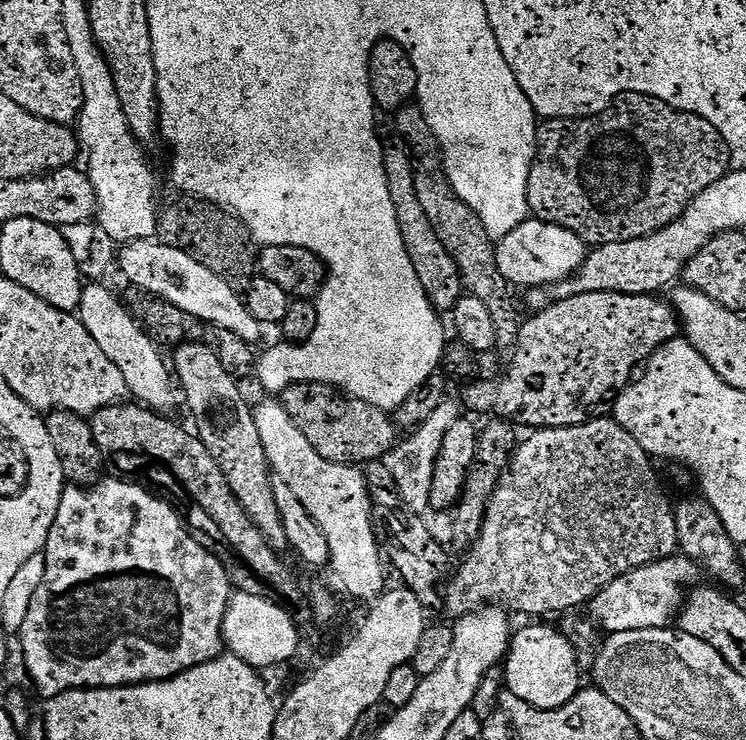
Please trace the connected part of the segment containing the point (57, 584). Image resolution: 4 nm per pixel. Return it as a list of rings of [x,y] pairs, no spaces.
[[[101,479],[99,482],[93,483],[91,486],[69,483],[67,487],[65,487],[58,505],[57,517],[54,519],[54,524],[50,528],[49,540],[45,542],[42,551],[43,556],[46,558],[46,575],[42,578],[42,583],[38,586],[38,591],[34,593],[34,598],[30,602],[30,610],[26,614],[26,622],[22,622],[18,633],[20,652],[24,655],[24,668],[28,671],[29,678],[36,683],[37,690],[44,695],[44,698],[51,698],[58,694],[66,694],[67,692],[71,692],[74,688],[129,688],[135,684],[156,684],[160,680],[174,678],[194,666],[210,662],[215,656],[221,655],[226,648],[223,638],[223,619],[226,618],[227,606],[232,600],[234,589],[224,569],[224,563],[221,562],[213,552],[206,550],[202,546],[198,546],[198,542],[194,542],[194,538],[188,533],[187,523],[182,519],[181,513],[179,516],[166,501],[159,500],[156,496],[151,496],[146,489],[139,488],[136,484],[127,484],[124,480],[103,480],[104,479]]]

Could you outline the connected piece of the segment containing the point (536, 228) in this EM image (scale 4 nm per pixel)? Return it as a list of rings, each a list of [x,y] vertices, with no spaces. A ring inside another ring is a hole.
[[[535,218],[524,220],[522,226],[510,230],[510,234],[496,244],[498,270],[502,270],[509,284],[521,284],[524,290],[551,286],[572,276],[582,266],[585,255],[586,245],[582,238],[578,238],[578,234]]]

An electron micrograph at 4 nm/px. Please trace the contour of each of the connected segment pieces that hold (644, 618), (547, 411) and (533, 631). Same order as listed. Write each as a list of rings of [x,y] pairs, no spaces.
[[[677,554],[656,560],[641,568],[630,570],[622,578],[614,578],[590,601],[591,619],[605,633],[625,632],[626,630],[650,630],[669,627],[677,619],[686,599],[686,593],[702,576],[702,569],[689,556]]]
[[[621,292],[578,294],[574,298],[558,300],[546,310],[529,315],[527,317],[529,320],[525,319],[523,323],[521,323],[520,333],[516,339],[516,347],[514,349],[514,355],[516,355],[516,357],[509,362],[508,373],[506,373],[505,376],[498,377],[497,380],[480,380],[477,384],[469,383],[467,385],[469,388],[464,392],[464,400],[462,399],[463,407],[467,409],[467,411],[469,408],[472,412],[492,412],[488,414],[491,414],[495,419],[507,420],[516,426],[525,424],[528,430],[538,428],[569,428],[570,426],[585,424],[587,420],[595,420],[603,417],[605,413],[607,413],[604,411],[606,411],[607,408],[609,411],[609,409],[615,405],[617,396],[619,396],[626,387],[626,382],[633,379],[638,366],[643,365],[648,357],[653,356],[656,350],[661,348],[667,340],[675,340],[681,335],[682,325],[676,315],[675,308],[672,307],[667,299],[660,299],[664,298],[656,294],[649,294],[647,296],[624,296]]]
[[[528,622],[525,628],[515,629],[508,645],[508,655],[503,661],[504,685],[507,691],[518,694],[522,702],[530,702],[530,706],[542,710],[554,710],[566,706],[566,702],[573,700],[582,691],[580,684],[580,664],[578,653],[571,640],[564,635],[559,627],[547,628],[544,622]]]

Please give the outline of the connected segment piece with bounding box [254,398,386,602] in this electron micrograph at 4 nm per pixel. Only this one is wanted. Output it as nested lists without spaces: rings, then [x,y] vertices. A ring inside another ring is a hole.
[[[264,399],[268,400],[255,405],[254,415],[275,479],[286,482],[286,486],[294,490],[298,502],[306,506],[310,518],[314,518],[322,534],[326,534],[326,542],[330,542],[330,568],[336,571],[341,586],[356,600],[375,602],[386,591],[386,556],[374,527],[374,505],[368,496],[363,471],[350,464],[335,464],[322,458],[306,434],[294,426],[279,399]]]

